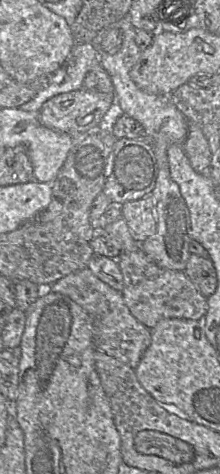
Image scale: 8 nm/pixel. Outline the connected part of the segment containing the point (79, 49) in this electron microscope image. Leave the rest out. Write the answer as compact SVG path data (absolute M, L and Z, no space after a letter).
M92 43L75 44L63 67L54 72L49 82L19 108L39 112L48 99L83 88L86 73L100 64L97 48Z

